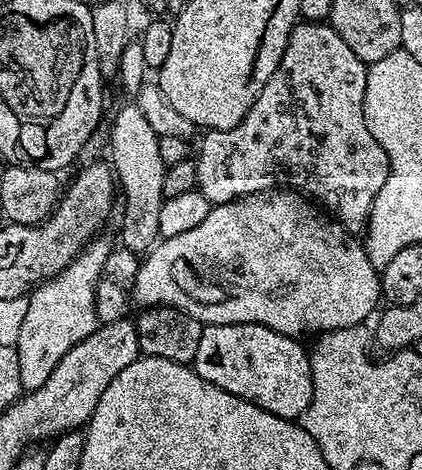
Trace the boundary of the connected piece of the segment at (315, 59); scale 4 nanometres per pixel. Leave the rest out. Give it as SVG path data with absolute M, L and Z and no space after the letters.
M297 23L274 74L270 74L266 86L262 86L246 118L225 132L208 130L203 133L204 141L198 144L194 156L198 191L212 206L255 192L266 192L277 186L303 190L308 194L316 192L319 207L343 224L345 232L357 234L362 231L364 223L368 224L373 215L374 201L392 173L386 150L382 150L378 138L370 134L370 126L366 126L364 99L367 77L366 65L360 61L358 54L354 54L354 50L350 50L350 46L346 46L346 42L342 42L342 38L338 38L331 24Z

